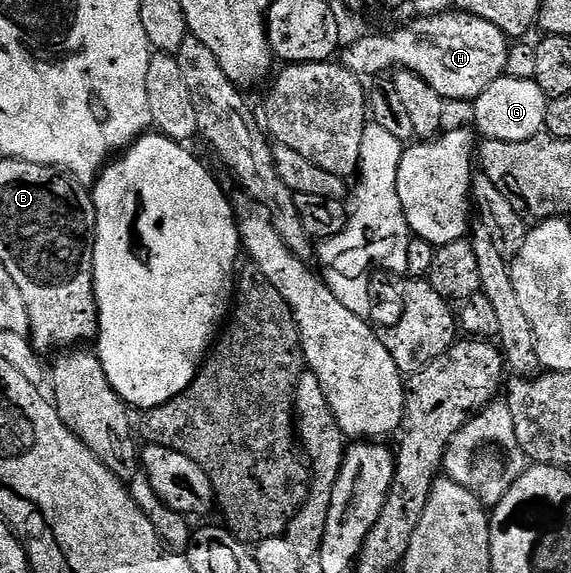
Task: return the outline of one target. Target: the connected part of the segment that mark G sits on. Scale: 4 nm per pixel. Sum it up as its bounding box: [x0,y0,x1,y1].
[473,74,549,140]

